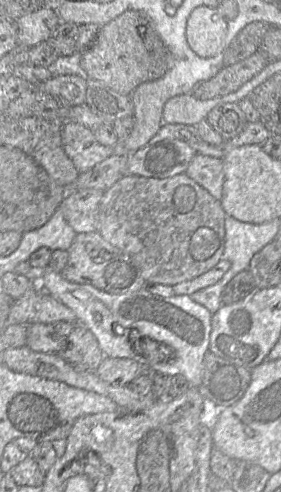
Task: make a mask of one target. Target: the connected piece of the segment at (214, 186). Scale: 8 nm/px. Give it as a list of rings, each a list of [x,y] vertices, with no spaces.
[[[196,154],[185,174],[206,189],[215,199],[221,201],[225,180],[221,158]]]

